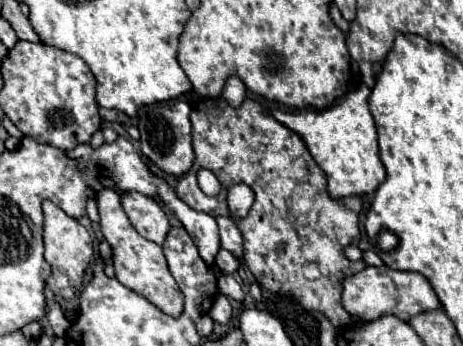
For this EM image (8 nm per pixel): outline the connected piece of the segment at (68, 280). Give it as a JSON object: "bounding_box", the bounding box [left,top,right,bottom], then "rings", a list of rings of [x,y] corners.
{"bounding_box":[43,200,93,300],"rings":[[[45,200],[43,202],[43,214],[45,214],[45,222],[43,222],[45,260],[51,266],[51,276],[47,278],[47,286],[53,290],[55,296],[61,296],[65,300],[71,300],[71,298],[77,296],[77,292],[81,288],[81,282],[83,282],[85,268],[91,262],[91,256],[93,256],[93,240],[91,240],[89,232],[85,230],[85,226],[81,226],[75,218],[67,216],[51,200]]]}

